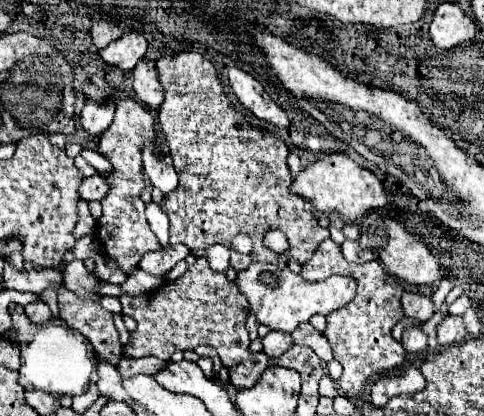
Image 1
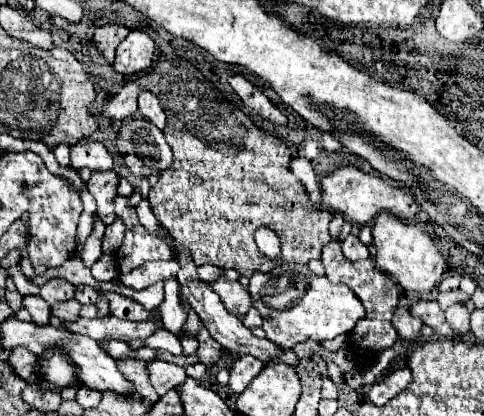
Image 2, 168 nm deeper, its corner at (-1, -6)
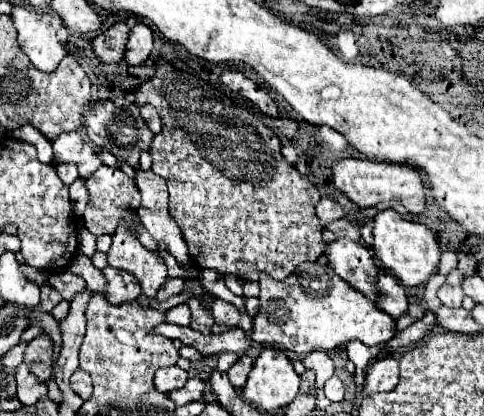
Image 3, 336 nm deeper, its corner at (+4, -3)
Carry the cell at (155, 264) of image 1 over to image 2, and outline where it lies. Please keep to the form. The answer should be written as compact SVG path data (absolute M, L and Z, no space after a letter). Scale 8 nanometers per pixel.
M176 259L170 261L150 261L144 263L140 267L136 267L134 271L130 271L128 275L120 275L120 281L136 291L146 289L158 281L166 281L170 277L176 277L176 273L180 271L180 265Z

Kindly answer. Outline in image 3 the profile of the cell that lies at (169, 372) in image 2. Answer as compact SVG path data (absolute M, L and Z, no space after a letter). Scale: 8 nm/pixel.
M169 366L169 368L163 368L155 374L155 388L159 392L173 392L173 390L179 390L185 386L187 382L187 372L181 370L179 366Z

